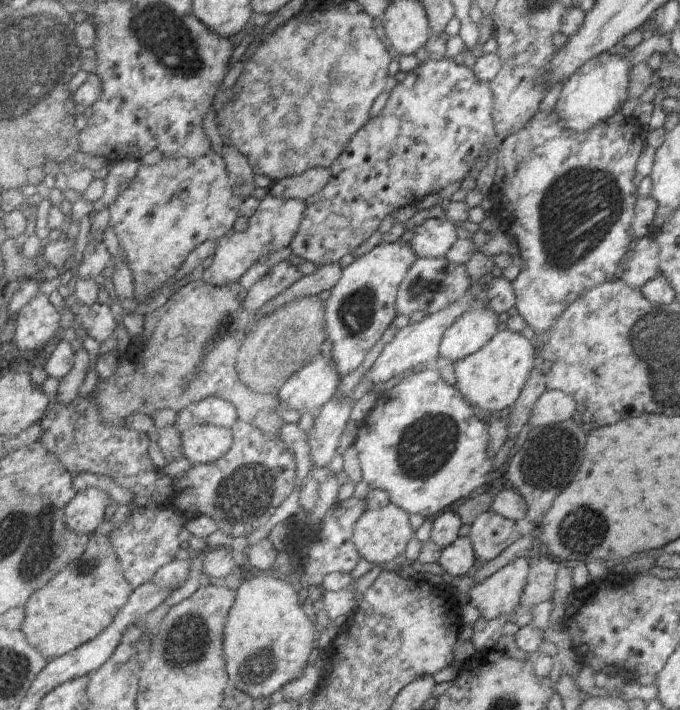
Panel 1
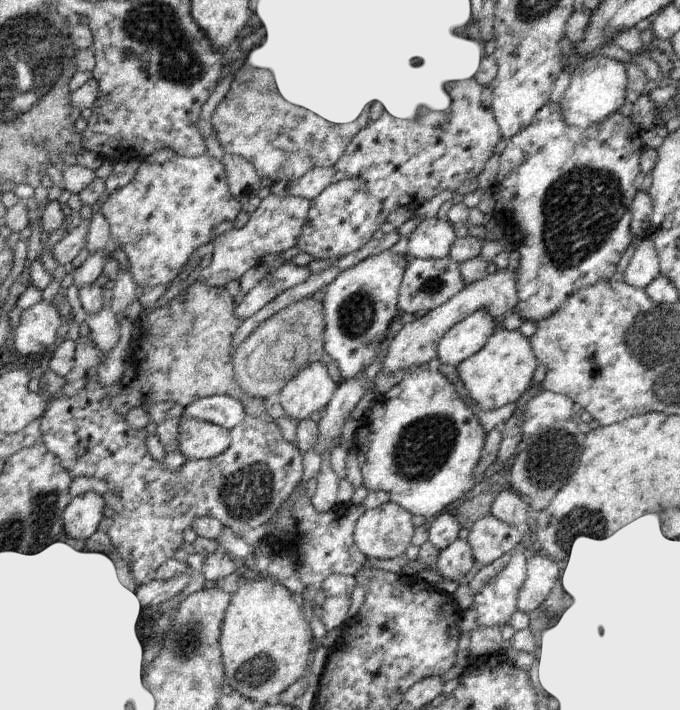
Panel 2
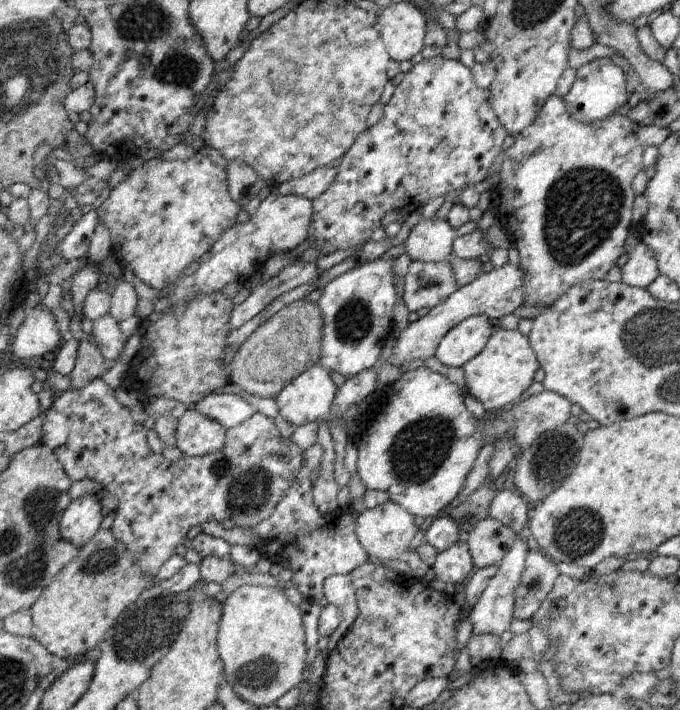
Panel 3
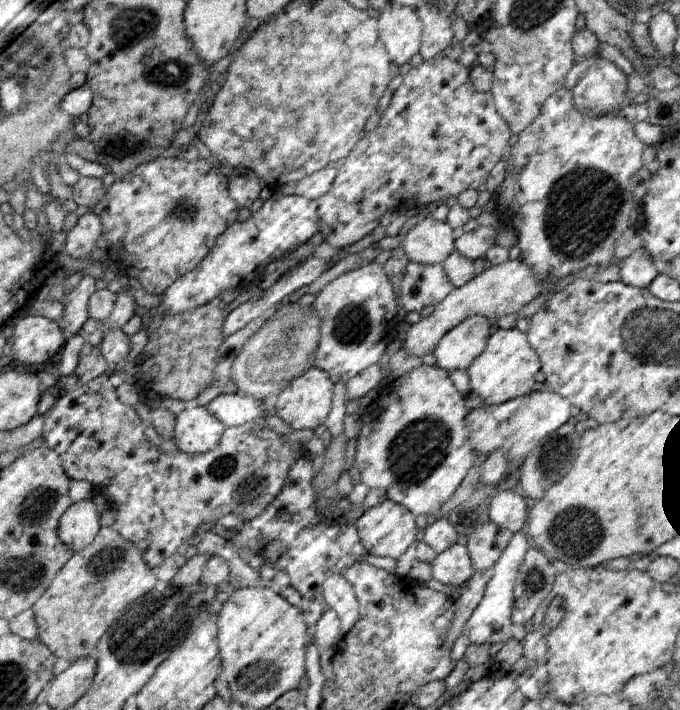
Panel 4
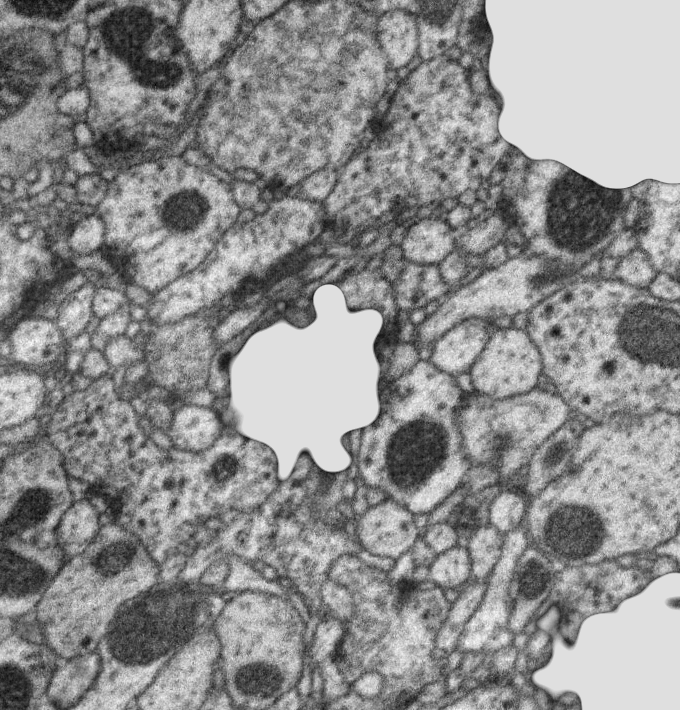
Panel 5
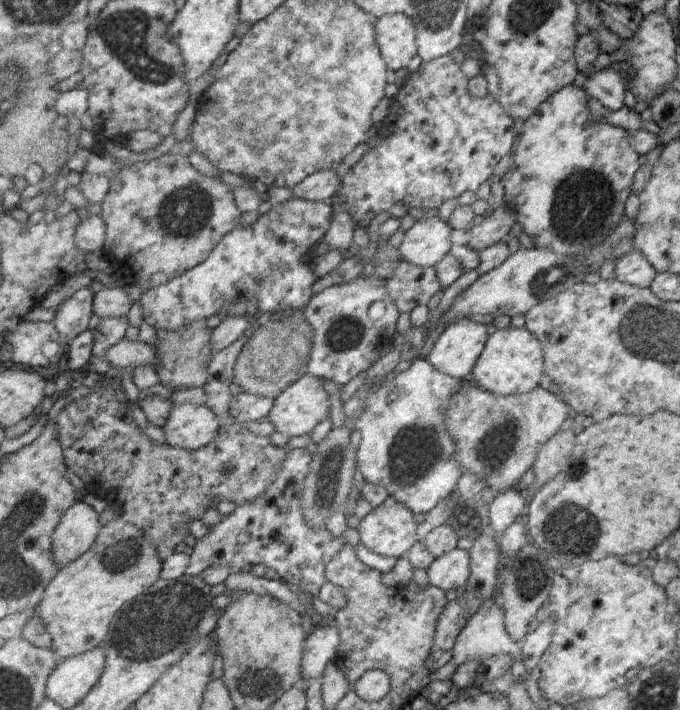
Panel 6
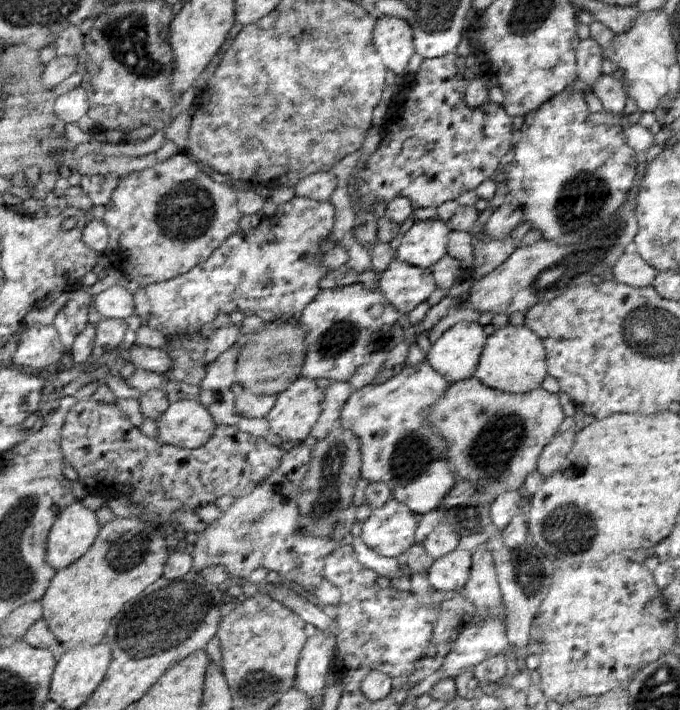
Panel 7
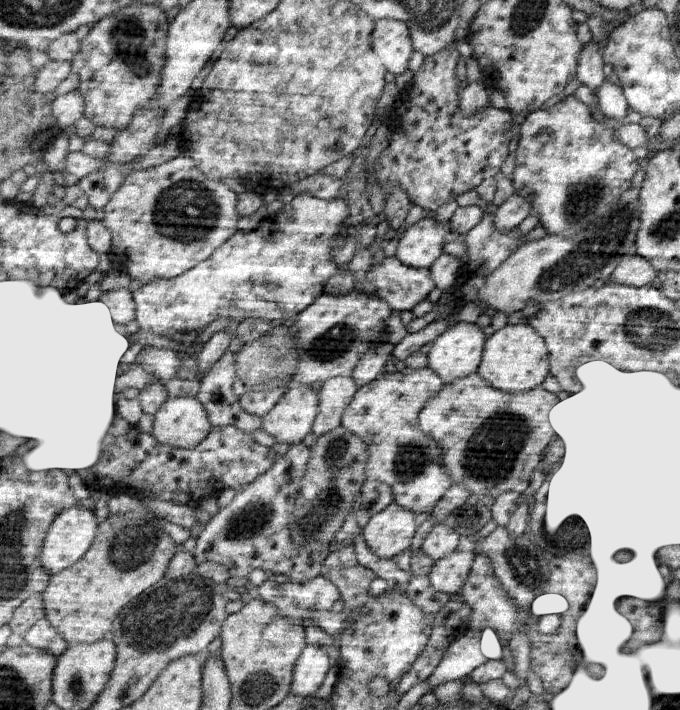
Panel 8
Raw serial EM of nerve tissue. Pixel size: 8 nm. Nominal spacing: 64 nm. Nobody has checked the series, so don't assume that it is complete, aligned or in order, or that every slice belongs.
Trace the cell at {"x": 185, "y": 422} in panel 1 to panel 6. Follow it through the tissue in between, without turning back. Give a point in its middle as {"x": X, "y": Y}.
{"x": 246, "y": 407}

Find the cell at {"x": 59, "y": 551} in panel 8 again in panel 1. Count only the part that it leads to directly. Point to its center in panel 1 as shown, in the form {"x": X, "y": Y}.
{"x": 87, "y": 513}

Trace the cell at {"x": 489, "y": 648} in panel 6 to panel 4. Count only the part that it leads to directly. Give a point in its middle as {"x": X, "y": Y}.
{"x": 492, "y": 622}

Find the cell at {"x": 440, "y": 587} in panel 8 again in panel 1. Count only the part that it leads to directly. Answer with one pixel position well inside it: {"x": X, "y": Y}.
{"x": 458, "y": 560}

